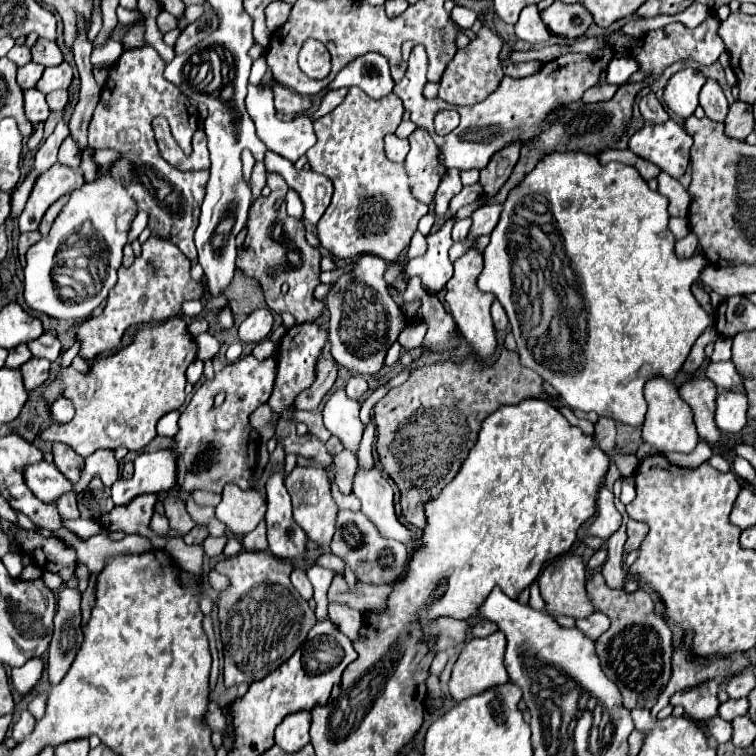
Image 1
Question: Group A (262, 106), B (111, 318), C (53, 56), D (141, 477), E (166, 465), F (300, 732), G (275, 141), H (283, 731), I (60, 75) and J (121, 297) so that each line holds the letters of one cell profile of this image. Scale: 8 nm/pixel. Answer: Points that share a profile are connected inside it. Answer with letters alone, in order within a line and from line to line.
A G
B J
C
D E
F H
I

